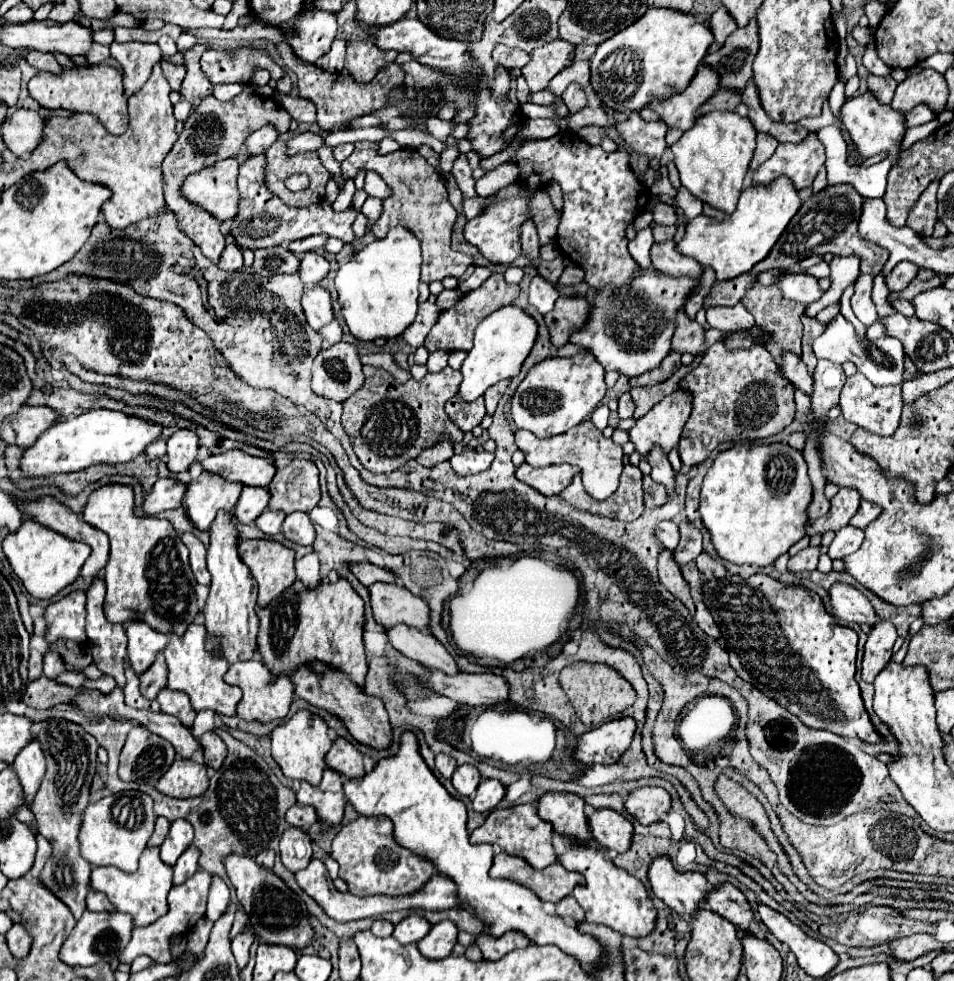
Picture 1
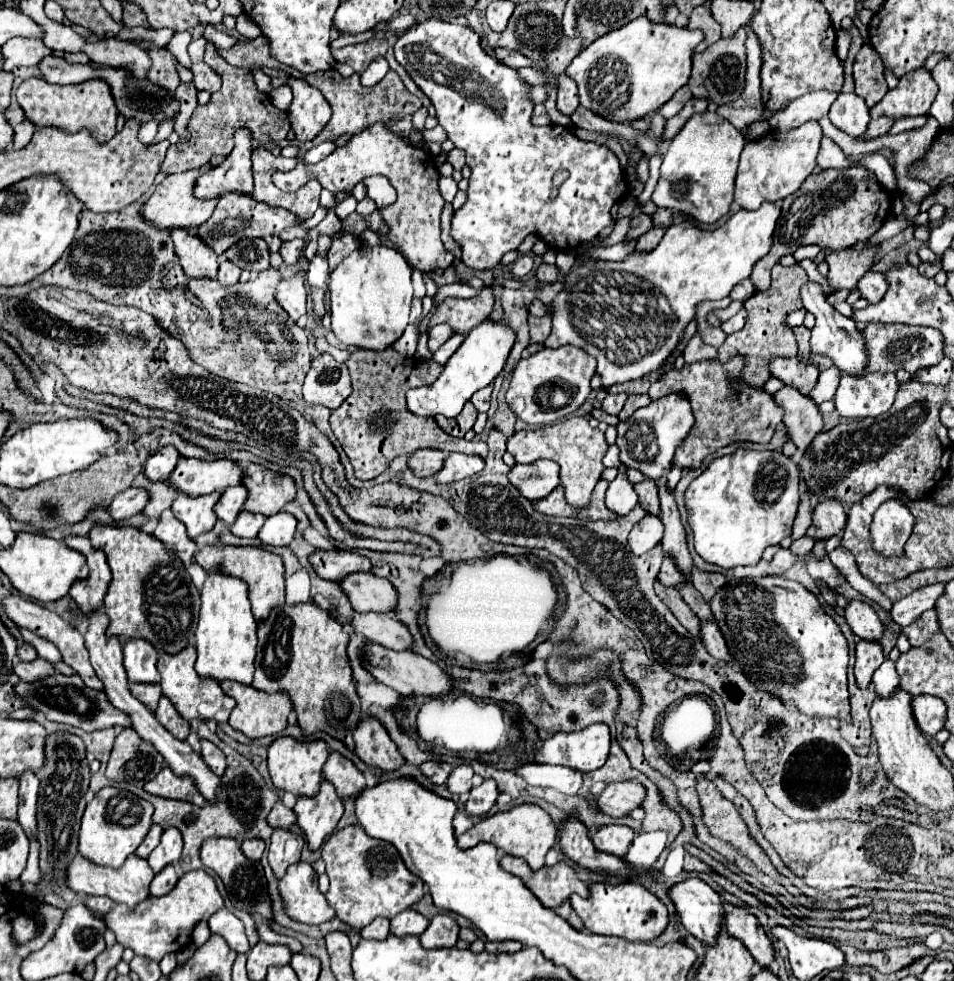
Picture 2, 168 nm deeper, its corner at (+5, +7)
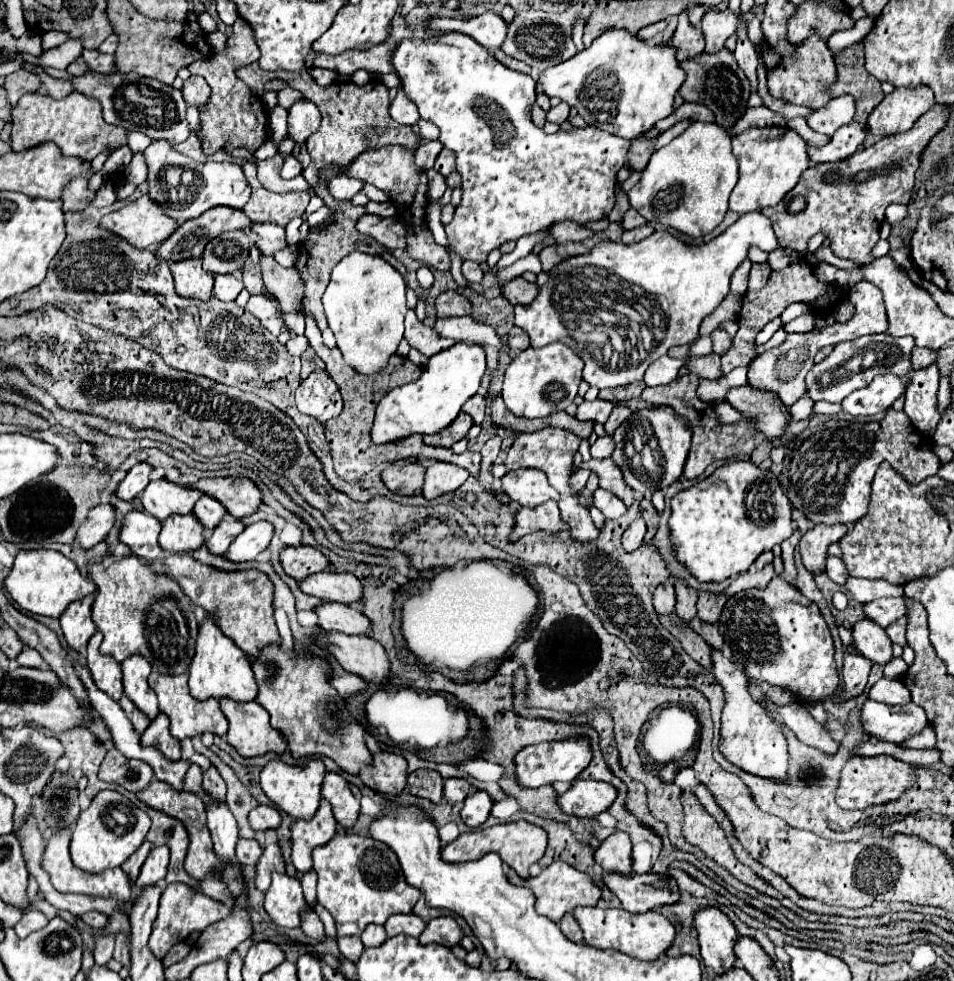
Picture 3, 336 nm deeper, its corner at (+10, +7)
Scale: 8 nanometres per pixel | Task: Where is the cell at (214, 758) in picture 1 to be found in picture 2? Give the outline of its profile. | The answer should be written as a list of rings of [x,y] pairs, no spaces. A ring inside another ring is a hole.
[[[202,739],[202,759],[208,763],[208,767],[218,777],[224,775],[224,769],[226,769],[226,757],[224,757],[224,753],[216,745],[212,745],[210,741],[204,741],[204,739]]]

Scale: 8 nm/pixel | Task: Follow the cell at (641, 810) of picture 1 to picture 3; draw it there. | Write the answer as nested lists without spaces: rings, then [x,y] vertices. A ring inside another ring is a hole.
[[[575,781],[567,793],[559,795],[559,805],[575,817],[597,817],[617,799],[617,789],[603,781]]]

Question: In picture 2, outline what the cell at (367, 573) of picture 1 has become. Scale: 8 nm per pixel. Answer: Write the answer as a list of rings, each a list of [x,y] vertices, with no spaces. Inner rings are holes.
[[[316,551],[308,557],[308,561],[312,563],[316,575],[328,581],[338,581],[350,573],[370,569],[370,561],[354,551]]]

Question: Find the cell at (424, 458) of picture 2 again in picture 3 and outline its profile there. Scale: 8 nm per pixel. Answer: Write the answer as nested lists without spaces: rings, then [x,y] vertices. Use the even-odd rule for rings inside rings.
[[[409,461],[407,465],[389,465],[383,473],[381,479],[391,491],[403,493],[403,495],[413,495],[421,489],[423,479],[425,479],[425,465],[421,461]]]

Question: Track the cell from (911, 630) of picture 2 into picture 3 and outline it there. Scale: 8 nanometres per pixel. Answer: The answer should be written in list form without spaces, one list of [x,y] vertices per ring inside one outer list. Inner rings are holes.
[[[901,617],[897,619],[893,625],[887,627],[887,635],[893,643],[899,643],[901,647],[907,645],[907,639],[905,639],[905,631],[907,631],[907,617]]]

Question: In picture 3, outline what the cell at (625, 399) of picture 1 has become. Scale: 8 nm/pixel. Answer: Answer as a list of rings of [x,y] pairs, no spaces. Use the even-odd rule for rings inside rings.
[[[595,399],[595,401],[583,401],[579,407],[577,407],[577,419],[585,421],[585,419],[591,419],[591,421],[597,421],[597,423],[605,423],[609,419],[609,413],[611,409],[615,407],[615,403],[611,401],[605,401],[605,399]]]

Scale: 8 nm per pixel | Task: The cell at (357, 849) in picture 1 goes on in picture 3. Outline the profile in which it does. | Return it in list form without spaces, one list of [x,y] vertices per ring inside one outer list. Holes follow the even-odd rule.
[[[337,833],[331,841],[313,849],[313,869],[319,875],[317,899],[333,915],[335,925],[337,925],[337,937],[361,935],[361,931],[369,923],[383,925],[387,921],[387,917],[393,913],[409,913],[421,895],[421,891],[417,887],[411,887],[405,881],[399,861],[387,845],[383,845],[381,841],[375,841],[371,837],[363,837],[363,835],[355,835],[355,833]]]

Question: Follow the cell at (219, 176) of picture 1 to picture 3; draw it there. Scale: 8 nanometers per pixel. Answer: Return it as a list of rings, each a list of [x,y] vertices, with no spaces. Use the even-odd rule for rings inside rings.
[[[145,193],[137,201],[103,217],[101,225],[127,239],[131,245],[145,249],[165,241],[179,223],[173,221],[173,217],[169,217],[165,209]]]

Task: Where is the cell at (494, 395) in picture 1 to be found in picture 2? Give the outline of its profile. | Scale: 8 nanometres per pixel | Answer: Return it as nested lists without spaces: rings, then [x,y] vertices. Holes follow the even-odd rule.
[[[488,385],[486,389],[480,389],[480,391],[474,393],[474,397],[470,399],[478,413],[482,413],[482,411],[486,413],[486,411],[488,411],[488,407],[490,407],[490,393],[492,393],[492,385]]]

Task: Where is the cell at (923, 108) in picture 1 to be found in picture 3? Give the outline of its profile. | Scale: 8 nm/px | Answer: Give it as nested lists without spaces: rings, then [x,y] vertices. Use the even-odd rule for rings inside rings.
[[[849,123],[841,129],[835,131],[835,135],[831,137],[831,141],[821,147],[821,149],[813,149],[809,147],[809,159],[815,163],[825,163],[825,161],[841,161],[849,155],[853,155],[855,151],[861,149],[865,135],[869,133],[869,129],[863,123]]]

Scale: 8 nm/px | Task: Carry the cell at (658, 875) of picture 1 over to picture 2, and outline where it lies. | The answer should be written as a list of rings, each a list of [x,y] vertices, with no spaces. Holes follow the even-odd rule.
[[[686,879],[672,887],[670,897],[680,913],[682,925],[706,947],[716,945],[724,923],[720,895],[700,879]]]

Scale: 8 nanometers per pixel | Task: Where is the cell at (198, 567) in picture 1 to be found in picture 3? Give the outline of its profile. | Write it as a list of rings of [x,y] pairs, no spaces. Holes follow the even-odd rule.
[[[131,511],[125,517],[125,525],[121,529],[121,541],[129,545],[131,553],[137,553],[147,561],[155,561],[165,557],[165,551],[161,551],[161,545],[157,541],[159,533],[161,523],[155,517],[149,517],[149,513],[145,511]]]

